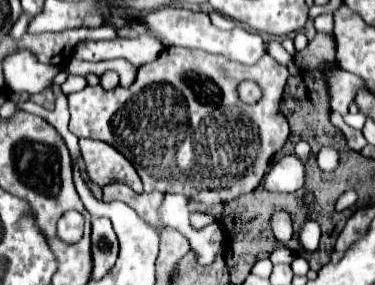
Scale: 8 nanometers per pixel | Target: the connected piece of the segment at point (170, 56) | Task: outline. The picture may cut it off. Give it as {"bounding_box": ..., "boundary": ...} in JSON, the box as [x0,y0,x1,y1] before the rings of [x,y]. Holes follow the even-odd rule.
{"bounding_box":[69,48,289,208],"boundary":[[[165,48],[155,62],[139,68],[135,82],[127,88],[119,84],[113,90],[105,90],[97,84],[69,94],[69,130],[75,132],[77,138],[95,138],[115,146],[135,166],[147,192],[181,192],[189,200],[211,208],[253,192],[267,170],[269,160],[285,144],[289,124],[279,112],[279,106],[287,78],[287,68],[275,62],[269,54],[265,54],[255,66],[243,66],[203,50]],[[239,80],[255,80],[263,90],[261,102],[255,106],[243,104],[235,90]]]}

